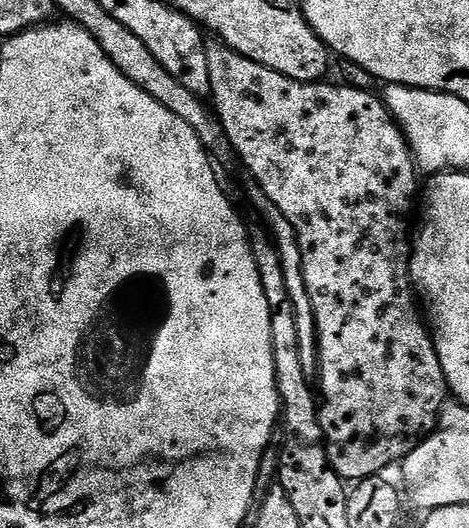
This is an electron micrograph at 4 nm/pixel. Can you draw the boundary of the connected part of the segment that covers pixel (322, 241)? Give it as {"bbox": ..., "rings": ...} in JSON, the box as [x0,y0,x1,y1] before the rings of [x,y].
{"bbox":[206,41,448,481],"rings":[[[214,41],[214,43],[213,43],[213,42],[211,42],[211,43],[210,43],[210,44],[209,44],[209,46],[207,46],[207,49],[206,49],[206,56],[207,56],[207,57],[208,57],[208,77],[209,77],[209,78],[210,78],[210,95],[211,95],[211,96],[212,96],[212,106],[213,106],[213,108],[214,108],[214,110],[215,110],[215,112],[216,112],[216,114],[217,114],[217,116],[218,116],[218,119],[219,119],[219,121],[220,121],[220,122],[222,122],[222,124],[223,124],[223,125],[224,125],[224,133],[228,133],[228,141],[232,141],[232,145],[233,145],[233,146],[234,146],[234,153],[235,153],[235,155],[237,155],[237,156],[238,156],[238,158],[239,158],[239,160],[240,160],[240,163],[241,163],[241,166],[242,166],[242,167],[243,167],[243,168],[245,168],[245,167],[246,167],[246,168],[245,168],[245,170],[246,170],[246,171],[247,171],[247,172],[248,172],[248,173],[249,173],[249,174],[250,174],[250,175],[251,175],[251,176],[252,176],[252,178],[253,178],[253,179],[254,179],[254,180],[255,180],[255,181],[256,181],[256,182],[257,182],[257,183],[258,183],[258,184],[259,184],[259,185],[260,185],[260,189],[264,189],[264,193],[268,193],[268,201],[272,201],[272,205],[276,205],[276,209],[280,209],[280,213],[284,213],[284,217],[288,217],[288,221],[289,221],[289,222],[290,222],[290,224],[291,224],[291,225],[292,225],[292,229],[293,229],[293,230],[294,230],[294,232],[295,232],[295,233],[296,233],[296,237],[297,237],[297,238],[298,238],[298,248],[299,248],[299,249],[300,249],[300,257],[301,257],[301,258],[302,258],[302,269],[303,269],[303,271],[304,271],[304,285],[305,285],[305,286],[306,286],[306,288],[307,288],[307,289],[308,289],[308,297],[309,297],[309,298],[310,298],[310,301],[311,301],[311,303],[312,303],[312,309],[313,309],[313,310],[314,310],[314,320],[315,320],[315,321],[316,321],[316,329],[317,329],[317,330],[318,330],[318,370],[317,370],[317,372],[316,372],[316,383],[317,383],[317,386],[318,386],[318,387],[319,387],[319,388],[320,388],[320,402],[319,402],[319,404],[318,404],[318,423],[319,423],[319,424],[320,424],[320,426],[322,426],[322,437],[323,437],[323,440],[324,440],[324,442],[325,442],[325,444],[326,444],[326,456],[327,456],[327,457],[329,457],[329,459],[330,459],[330,464],[331,464],[331,465],[332,465],[332,469],[333,469],[333,470],[334,470],[334,471],[335,471],[335,473],[337,473],[337,474],[338,474],[338,475],[339,475],[339,477],[340,477],[340,478],[342,478],[342,479],[343,479],[343,481],[357,481],[357,480],[360,480],[360,479],[372,479],[372,478],[375,478],[375,477],[378,477],[378,476],[381,476],[381,475],[382,475],[382,474],[383,474],[383,472],[385,472],[385,471],[382,471],[382,470],[384,470],[384,469],[385,469],[385,467],[390,467],[390,466],[392,466],[392,465],[393,465],[393,463],[394,463],[394,462],[395,462],[395,463],[394,463],[394,466],[395,466],[395,464],[397,464],[397,463],[398,463],[398,462],[399,462],[399,461],[401,461],[401,460],[403,460],[403,459],[405,459],[405,458],[406,458],[406,454],[407,454],[407,453],[408,453],[408,452],[410,452],[410,450],[412,450],[412,448],[413,448],[413,447],[416,447],[416,446],[418,446],[418,444],[419,444],[419,443],[421,443],[421,442],[422,442],[422,440],[423,440],[423,439],[425,439],[425,438],[426,438],[426,436],[427,436],[427,435],[429,435],[429,434],[430,434],[430,432],[431,432],[431,431],[433,431],[433,430],[434,430],[434,428],[435,428],[435,427],[437,427],[437,425],[438,425],[438,417],[439,417],[439,415],[441,415],[441,413],[442,413],[442,408],[443,408],[443,407],[445,407],[445,406],[447,406],[447,403],[448,403],[448,388],[447,388],[447,386],[446,386],[446,378],[445,378],[445,377],[444,377],[444,369],[440,369],[440,357],[439,357],[439,356],[438,356],[438,354],[437,354],[437,353],[436,353],[436,349],[435,349],[435,348],[434,348],[434,341],[433,341],[433,339],[431,339],[431,338],[430,338],[430,332],[429,332],[429,330],[428,330],[428,327],[427,327],[427,324],[426,324],[426,323],[425,323],[425,322],[424,322],[424,319],[423,319],[423,316],[422,316],[422,315],[421,315],[421,314],[420,314],[420,311],[419,311],[419,308],[418,308],[418,311],[417,311],[417,309],[416,309],[416,308],[414,308],[414,299],[415,299],[415,300],[416,300],[416,292],[415,292],[415,290],[414,290],[414,288],[413,288],[413,286],[412,286],[412,284],[411,284],[411,281],[410,281],[410,253],[411,253],[411,250],[412,250],[412,235],[411,235],[411,232],[409,232],[409,233],[408,233],[408,232],[406,232],[406,218],[408,218],[408,217],[409,217],[409,215],[410,215],[410,210],[412,210],[412,209],[413,209],[413,207],[414,207],[414,198],[416,198],[416,197],[417,197],[417,195],[418,195],[418,198],[419,198],[419,195],[420,195],[420,183],[419,183],[419,187],[418,187],[418,178],[420,178],[420,172],[419,172],[419,170],[418,170],[418,168],[417,168],[417,166],[416,166],[416,164],[415,164],[415,161],[414,161],[414,155],[413,155],[413,154],[411,154],[411,152],[410,152],[410,145],[409,145],[409,143],[407,143],[407,141],[406,141],[406,137],[405,137],[405,135],[403,135],[403,134],[402,134],[402,128],[401,128],[401,127],[399,127],[399,126],[398,126],[398,124],[397,124],[397,123],[395,123],[395,121],[394,121],[394,116],[393,116],[393,115],[391,115],[391,113],[390,113],[390,110],[388,110],[388,108],[387,108],[387,107],[386,107],[386,104],[385,104],[385,102],[383,102],[383,100],[382,100],[382,99],[381,99],[381,98],[379,98],[379,96],[378,96],[378,99],[377,99],[377,97],[376,97],[376,96],[374,96],[374,95],[373,95],[373,93],[372,93],[372,92],[370,92],[370,91],[361,91],[361,89],[360,89],[360,88],[358,88],[358,87],[322,87],[322,86],[326,86],[326,85],[319,85],[319,84],[318,84],[318,83],[297,83],[297,82],[296,82],[296,81],[292,81],[292,80],[291,80],[291,79],[289,79],[289,78],[288,78],[288,77],[284,77],[284,76],[283,76],[283,75],[281,75],[281,74],[280,74],[280,73],[276,73],[276,72],[275,72],[275,71],[273,71],[273,70],[272,70],[272,69],[268,69],[268,68],[267,68],[267,67],[265,67],[265,66],[264,66],[264,65],[260,65],[260,64],[259,64],[259,63],[257,63],[257,62],[256,62],[256,61],[252,61],[252,60],[251,60],[251,59],[249,59],[249,58],[248,58],[248,57],[244,57],[244,56],[243,56],[243,55],[241,55],[241,54],[240,54],[240,53],[236,53],[236,52],[235,52],[235,51],[234,51],[234,50],[233,50],[233,49],[231,49],[231,48],[230,48],[230,47],[227,47],[227,46],[226,46],[226,44],[225,44],[225,43],[223,43],[223,42],[221,42],[221,41]]]}

